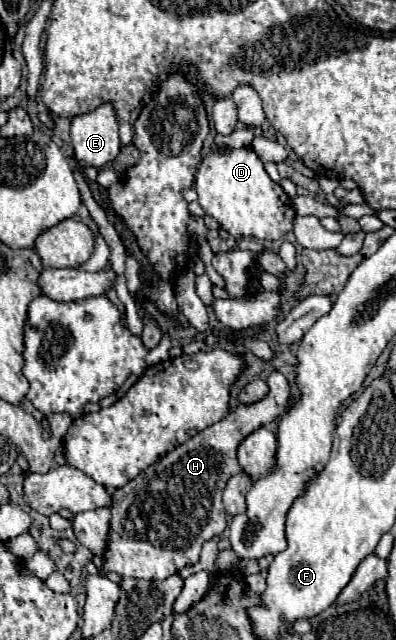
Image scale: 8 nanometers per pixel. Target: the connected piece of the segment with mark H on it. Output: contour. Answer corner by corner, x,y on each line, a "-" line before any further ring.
273,372
267,382
271,390
263,400
231,410
223,420
207,426
113,492
113,520
101,574
117,572
119,576
165,580
185,568
187,562
195,564
203,542
225,530
227,514
221,494
227,480
241,472
237,446
251,432
279,418
291,402
291,386
281,372

